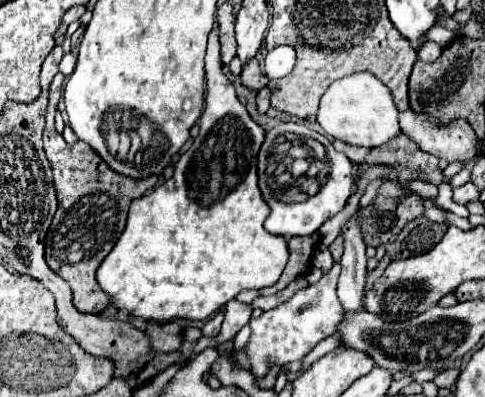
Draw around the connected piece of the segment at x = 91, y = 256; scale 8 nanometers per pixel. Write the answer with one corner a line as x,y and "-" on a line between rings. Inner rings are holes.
58,73
50,85
50,103
46,109
44,129
44,151
54,169
54,185
58,193
58,211
46,237
46,261
54,273
70,283
74,305
80,311
100,313
108,307
110,297
98,287
96,269
122,235
130,201
148,193
158,183
158,177
150,175
146,179
132,179
120,175
112,171
102,161
102,157
84,141
68,145
54,127
54,113
62,97
62,83
64,77

